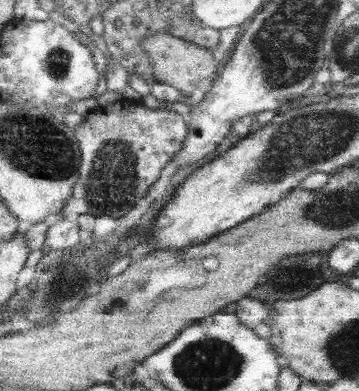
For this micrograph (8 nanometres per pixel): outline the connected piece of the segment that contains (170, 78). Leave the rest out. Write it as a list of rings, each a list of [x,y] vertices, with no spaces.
[[[158,32],[145,40],[146,51],[149,52],[150,59],[154,63],[155,78],[159,83],[170,84],[184,92],[185,96],[191,96],[199,84],[217,74],[219,68],[219,58],[213,55],[215,52],[202,45],[195,44],[190,40],[176,37],[174,34]]]

